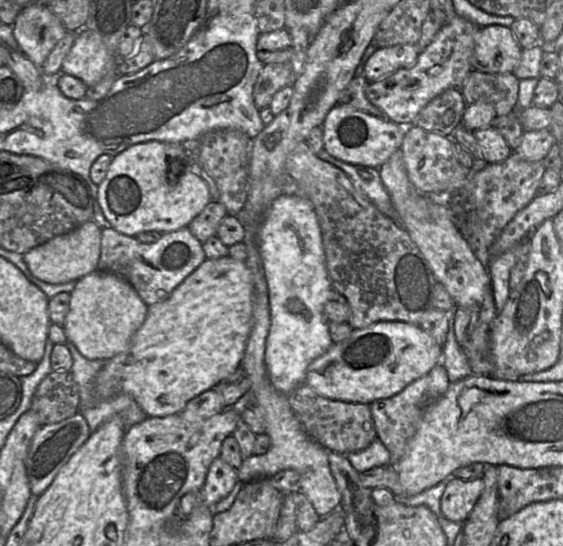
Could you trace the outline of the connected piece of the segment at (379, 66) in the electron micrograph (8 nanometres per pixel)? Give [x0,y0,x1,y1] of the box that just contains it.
[364,44,419,82]

